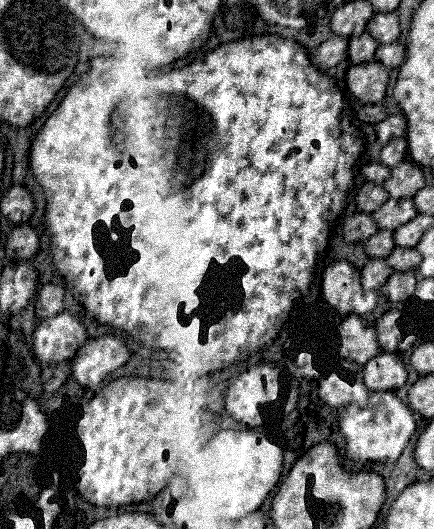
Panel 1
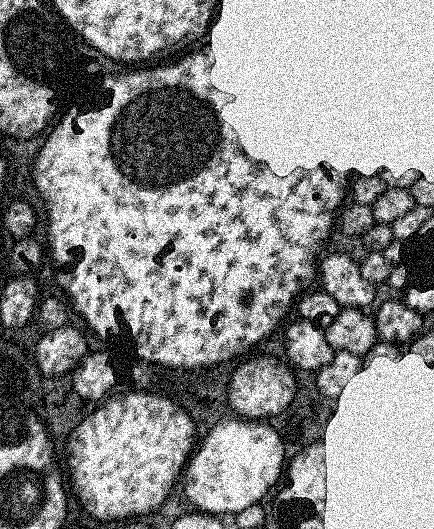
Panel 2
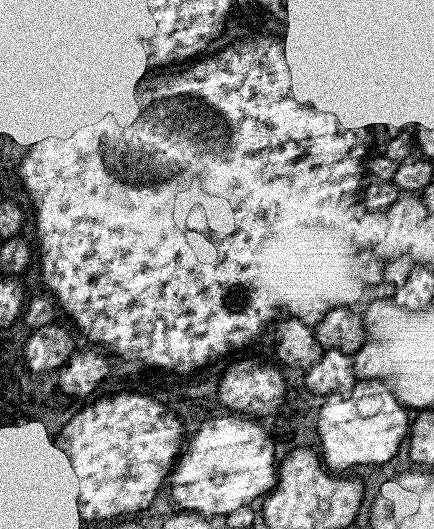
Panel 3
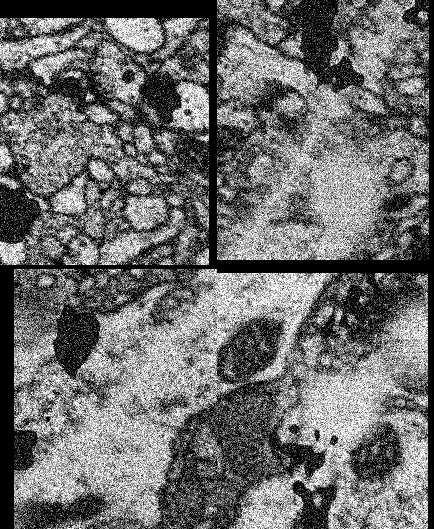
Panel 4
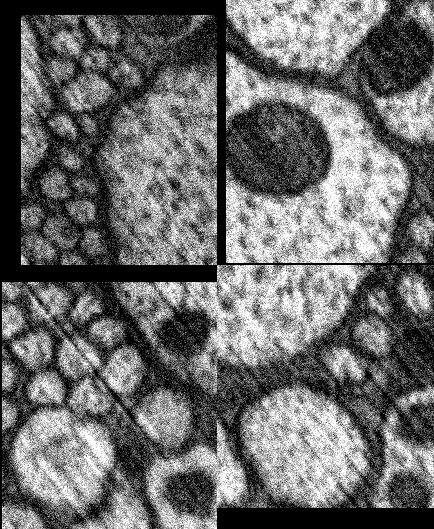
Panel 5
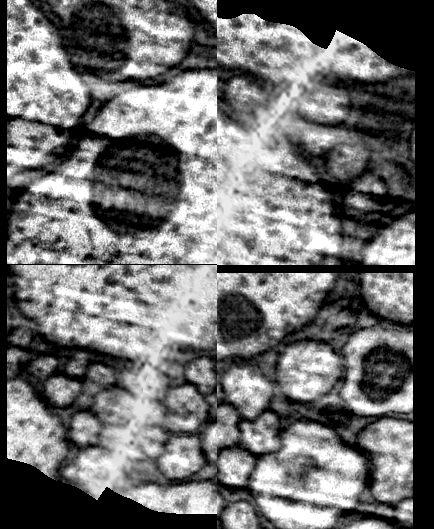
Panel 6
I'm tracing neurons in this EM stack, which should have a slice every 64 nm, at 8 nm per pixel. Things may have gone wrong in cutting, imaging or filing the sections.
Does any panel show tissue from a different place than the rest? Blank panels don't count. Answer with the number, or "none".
4

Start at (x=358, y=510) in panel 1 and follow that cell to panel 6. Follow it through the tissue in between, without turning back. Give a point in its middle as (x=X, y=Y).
(x=401, y=450)

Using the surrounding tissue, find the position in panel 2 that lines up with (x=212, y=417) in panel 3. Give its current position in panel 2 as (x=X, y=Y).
(x=224, y=420)

